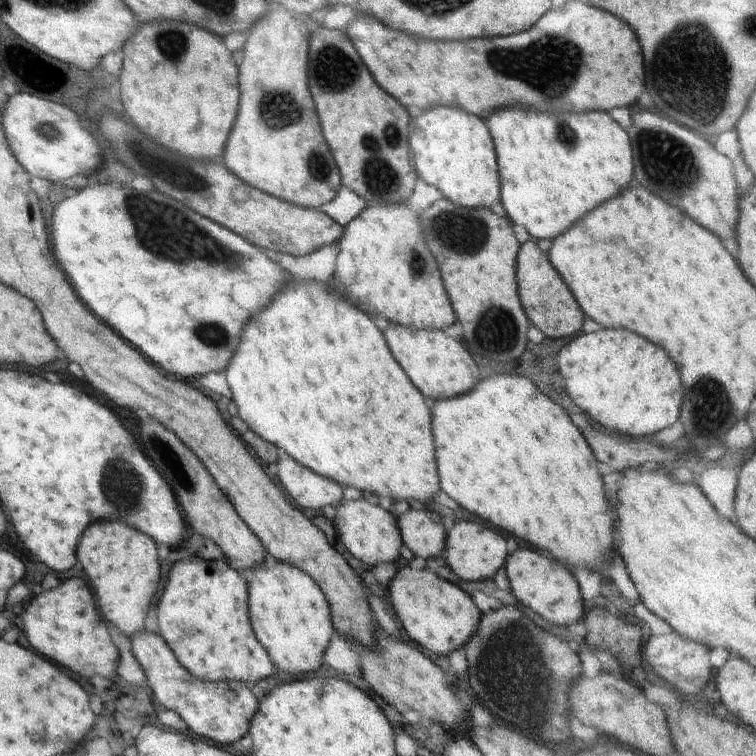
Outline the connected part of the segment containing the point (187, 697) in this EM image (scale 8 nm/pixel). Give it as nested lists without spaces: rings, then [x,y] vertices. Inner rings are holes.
[[[146,630],[138,632],[132,636],[131,644],[154,698],[168,710],[176,712],[192,732],[220,744],[232,744],[248,732],[250,718],[258,710],[258,702],[248,686],[242,682],[200,680],[178,662],[172,649],[159,634]]]

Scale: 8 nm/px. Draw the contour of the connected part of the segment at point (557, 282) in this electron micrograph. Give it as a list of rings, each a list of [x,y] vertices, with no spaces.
[[[528,240],[520,245],[516,258],[516,270],[518,270],[516,280],[519,286],[520,302],[531,324],[548,338],[564,338],[579,334],[584,324],[584,312],[578,306],[570,288],[558,276],[548,253],[542,252],[536,240]]]

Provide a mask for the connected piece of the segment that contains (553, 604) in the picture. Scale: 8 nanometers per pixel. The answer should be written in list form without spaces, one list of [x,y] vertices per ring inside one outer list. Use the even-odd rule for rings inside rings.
[[[532,548],[511,549],[506,557],[504,565],[510,582],[510,590],[516,598],[532,612],[537,612],[542,618],[546,618],[557,624],[571,623],[571,621],[584,621],[584,603],[574,576],[554,558],[544,556],[538,550]]]

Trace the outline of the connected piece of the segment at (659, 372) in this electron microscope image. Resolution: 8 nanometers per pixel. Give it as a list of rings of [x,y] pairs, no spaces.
[[[600,330],[594,334],[578,335],[572,342],[561,348],[556,357],[556,365],[565,382],[565,390],[580,406],[586,408],[594,420],[608,428],[616,428],[634,436],[654,436],[664,428],[680,422],[680,408],[684,398],[684,386],[678,372],[678,366],[668,356],[668,352],[644,336],[638,336],[630,330]]]

